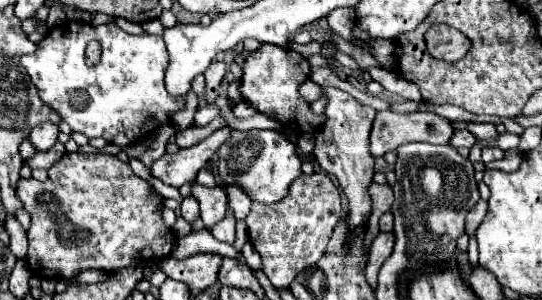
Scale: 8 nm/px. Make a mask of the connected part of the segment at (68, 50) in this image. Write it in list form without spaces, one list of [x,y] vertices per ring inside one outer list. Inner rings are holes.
[[[64,22],[52,28],[48,36],[42,42],[38,42],[38,50],[34,54],[22,56],[20,62],[26,68],[32,84],[38,86],[42,102],[50,104],[50,108],[54,108],[68,122],[72,130],[82,132],[88,138],[104,138],[110,144],[130,146],[138,138],[150,136],[160,126],[172,124],[174,114],[186,106],[186,98],[174,98],[166,90],[164,76],[170,58],[164,40],[152,34],[132,36],[122,28],[118,28],[116,24],[92,26],[88,22]],[[90,40],[98,40],[102,46],[102,58],[94,68],[88,68],[84,64],[84,50]]]

